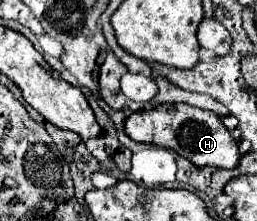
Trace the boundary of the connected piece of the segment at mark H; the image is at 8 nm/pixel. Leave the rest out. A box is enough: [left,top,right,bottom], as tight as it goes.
[125,104,241,168]

